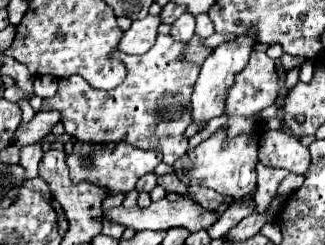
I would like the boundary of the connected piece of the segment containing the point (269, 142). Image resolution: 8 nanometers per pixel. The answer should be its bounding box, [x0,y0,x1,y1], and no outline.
[259,130,309,174]

